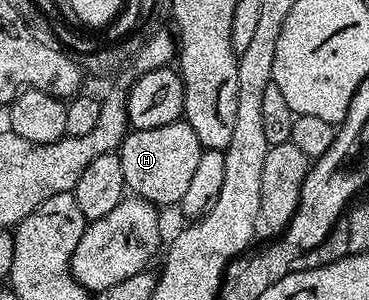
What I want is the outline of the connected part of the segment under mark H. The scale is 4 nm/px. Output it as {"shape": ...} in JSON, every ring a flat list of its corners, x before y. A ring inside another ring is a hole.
{"shape":[[182,118,169,122,169,126,153,126,153,130,128,131,117,149,127,192,156,206,178,206,181,198,185,198,185,190,197,170,197,161,203,151,203,143]]}

